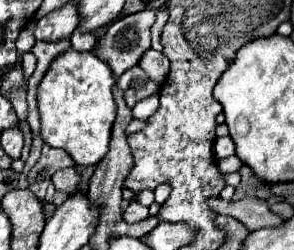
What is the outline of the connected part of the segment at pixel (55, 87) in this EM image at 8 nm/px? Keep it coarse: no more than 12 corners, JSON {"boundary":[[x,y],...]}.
{"boundary":[[69,49],[37,91],[43,141],[75,165],[109,151],[109,65]]}

